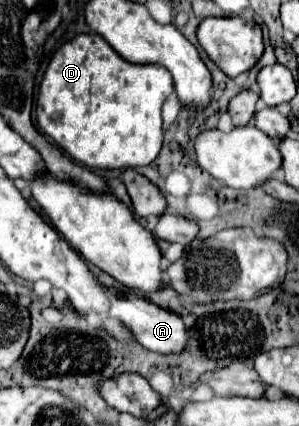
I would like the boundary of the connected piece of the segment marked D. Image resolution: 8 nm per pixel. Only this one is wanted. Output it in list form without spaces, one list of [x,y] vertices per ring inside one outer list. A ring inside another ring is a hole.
[[[79,34],[63,44],[41,82],[37,124],[75,162],[99,170],[149,166],[163,144],[161,106],[173,92],[167,68],[123,60],[99,34]]]

